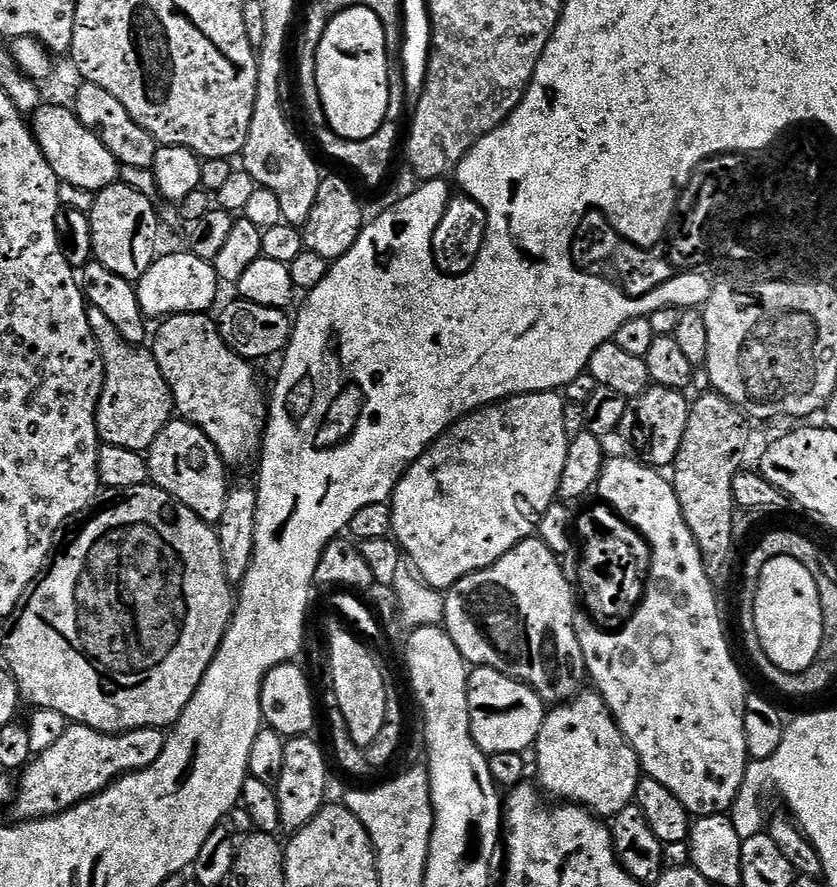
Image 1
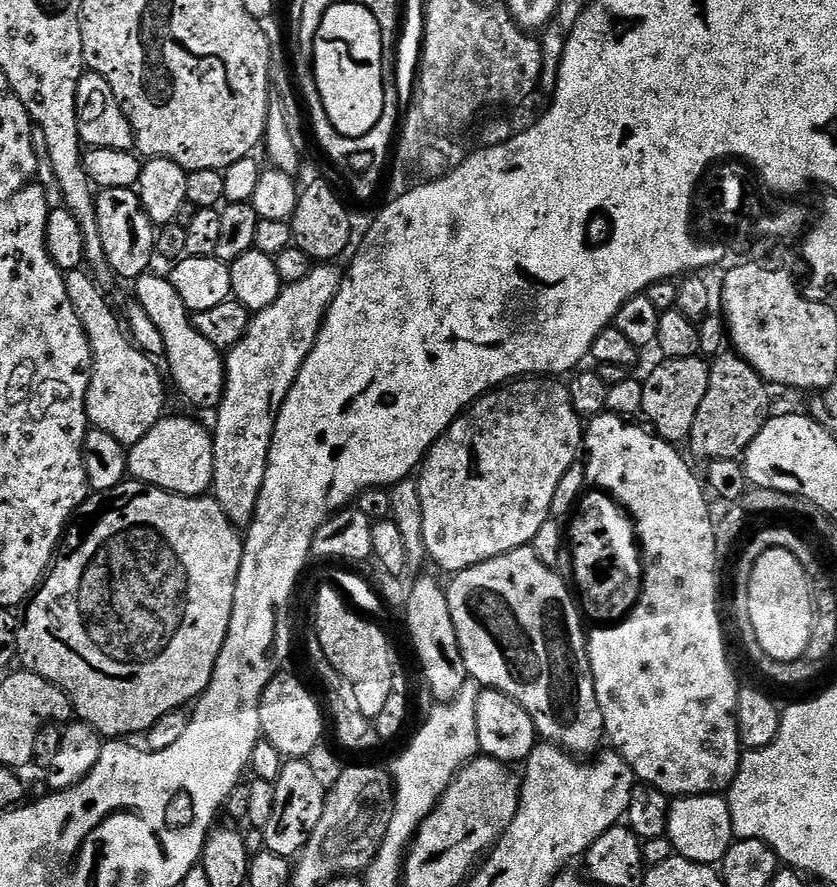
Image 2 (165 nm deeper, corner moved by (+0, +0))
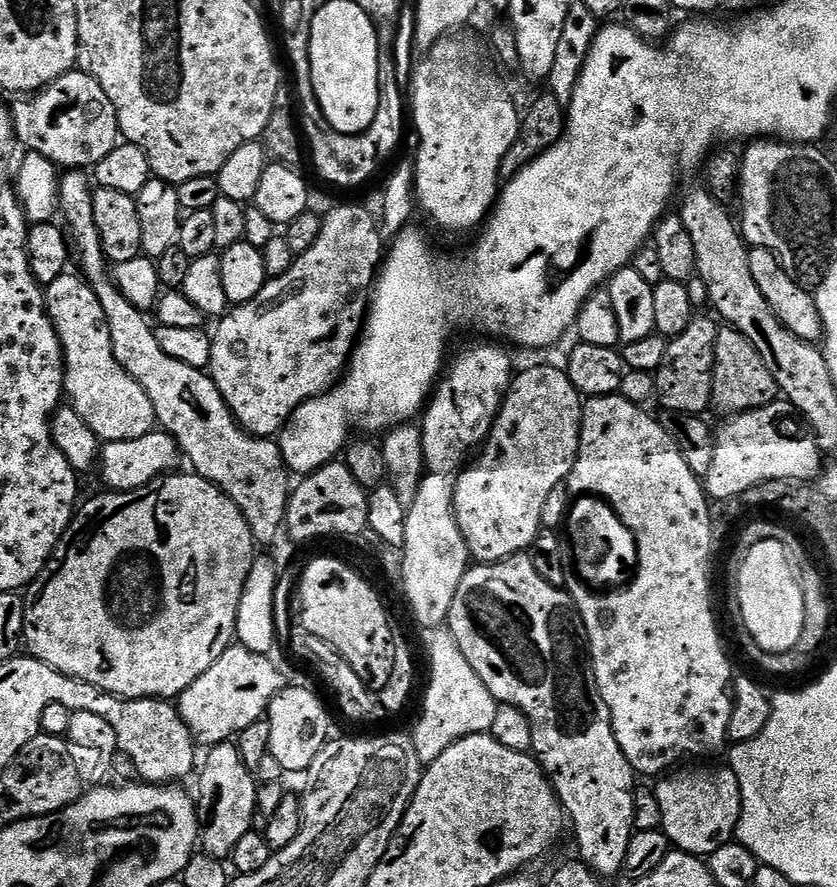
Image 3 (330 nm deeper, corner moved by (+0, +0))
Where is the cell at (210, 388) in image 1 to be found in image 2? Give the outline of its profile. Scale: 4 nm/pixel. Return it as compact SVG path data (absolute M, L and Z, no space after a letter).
M145 274L140 276L136 281L134 281L134 288L136 288L136 296L134 296L135 303L140 304L146 310L146 314L150 314L150 322L154 322L154 326L158 326L158 330L162 334L162 342L164 343L164 355L163 359L168 360L168 372L167 375L170 377L172 375L172 380L176 383L176 388L189 400L192 404L197 404L200 408L212 408L211 410L219 409L220 399L224 396L224 381L226 379L226 360L222 355L221 349L210 346L210 342L206 342L206 338L202 338L202 334L198 334L198 330L194 325L192 325L192 316L189 313L188 308L182 302L182 298L178 294L178 290L174 290L171 279L167 275L164 276L152 276L153 274Z

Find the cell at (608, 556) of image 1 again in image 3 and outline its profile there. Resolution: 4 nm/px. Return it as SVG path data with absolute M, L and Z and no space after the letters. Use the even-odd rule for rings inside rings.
M585 495L571 505L566 517L570 556L576 560L575 575L593 590L615 590L631 581L637 566L636 539L620 521L618 513L603 500ZM572 539L572 544L571 540Z

